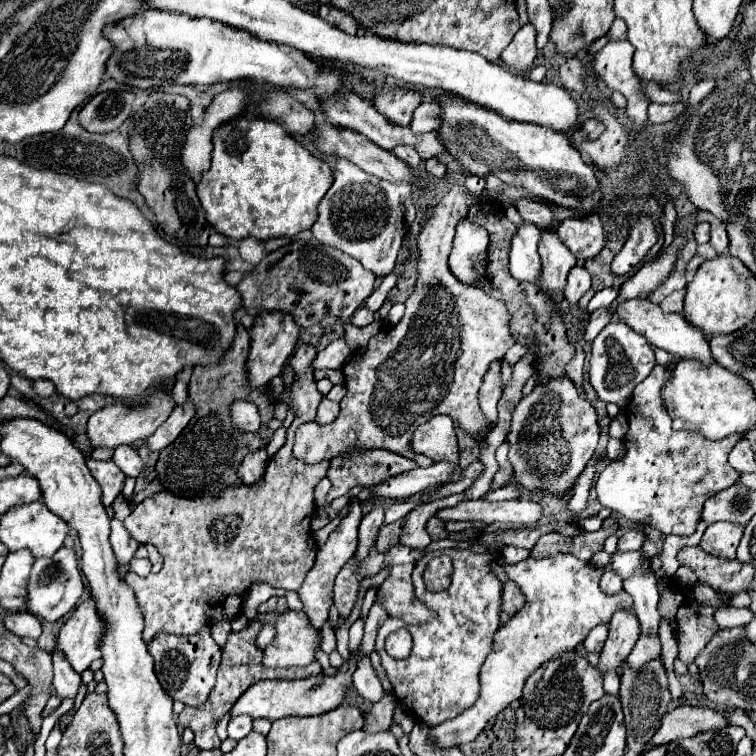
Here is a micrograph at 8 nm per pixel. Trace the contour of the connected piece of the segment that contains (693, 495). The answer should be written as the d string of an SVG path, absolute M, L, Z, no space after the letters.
M656 364L654 370L650 372L650 376L634 388L632 402L626 408L626 416L630 422L630 428L624 436L626 454L624 454L624 458L614 460L604 468L604 472L596 480L596 492L598 492L598 500L604 508L608 508L632 522L646 524L650 528L660 530L662 534L690 536L690 534L694 534L694 530L700 522L704 502L712 494L732 486L738 480L740 474L736 470L732 470L732 466L728 464L728 454L730 454L732 446L736 446L738 438L742 438L744 434L732 434L722 440L708 440L696 432L672 430L672 420L660 398L660 388L666 384L668 374L670 374L668 368Z

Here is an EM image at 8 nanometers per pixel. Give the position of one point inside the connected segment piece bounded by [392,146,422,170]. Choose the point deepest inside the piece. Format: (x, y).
(407, 153)

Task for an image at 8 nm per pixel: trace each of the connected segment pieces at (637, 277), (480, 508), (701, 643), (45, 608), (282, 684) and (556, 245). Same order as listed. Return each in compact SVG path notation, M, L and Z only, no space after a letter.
M676 234L672 246L664 254L658 254L650 264L642 266L628 282L624 282L620 288L620 296L610 306L612 312L616 312L618 302L628 300L628 298L648 296L652 290L656 290L656 286L660 286L664 282L664 278L668 278L670 270L674 268L676 254L678 254L678 248L682 244L684 244L684 234Z
M466 500L454 508L440 508L436 518L448 520L478 520L490 526L522 524L530 526L542 518L540 504L532 500L508 500L508 502L488 502L488 500Z
M668 578L664 584L664 590L660 594L660 602L658 602L658 610L660 610L660 618L668 620L672 626L672 634L678 642L678 658L684 664L692 664L696 660L696 656L700 654L700 650L704 650L706 642L710 642L710 638L720 630L718 624L714 622L714 612L718 610L716 606L706 606L700 604L694 598L694 590L692 588L678 588L680 584L674 578Z
M60 548L52 558L38 558L32 566L30 580L28 580L28 602L26 612L30 612L36 618L58 622L62 616L66 616L76 602L80 600L84 590L82 574L78 568L78 558L72 548Z
M350 658L348 670L338 672L336 676L328 676L328 674L320 672L318 676L310 676L304 680L260 680L236 700L236 704L232 708L232 716L248 714L252 718L278 720L284 716L326 714L344 702L346 692L352 688L352 670L356 670L356 658Z
M554 228L542 230L538 252L542 258L542 276L538 286L546 290L556 304L560 304L564 298L562 290L566 286L566 276L576 266L576 258L564 246L564 242L560 242L560 236Z

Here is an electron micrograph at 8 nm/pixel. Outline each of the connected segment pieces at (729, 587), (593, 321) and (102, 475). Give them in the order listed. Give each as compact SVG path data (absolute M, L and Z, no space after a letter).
M700 546L682 548L678 552L678 562L690 566L698 576L698 582L728 594L738 594L746 590L754 576L752 566L742 564L738 560L716 558L704 552Z
M598 308L598 310L592 312L592 318L590 318L590 322L586 326L586 334L584 334L584 338L588 342L592 342L598 336L598 332L612 320L612 314L608 310L610 308Z
M90 458L88 460L88 470L102 488L102 504L110 506L112 500L116 498L116 494L122 490L126 476L122 474L122 470L118 470L118 466L112 460L100 462L100 460Z

